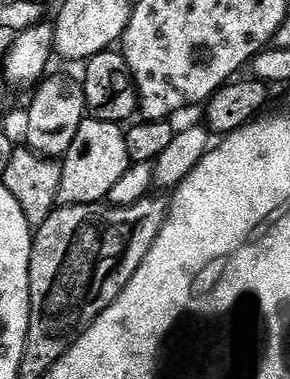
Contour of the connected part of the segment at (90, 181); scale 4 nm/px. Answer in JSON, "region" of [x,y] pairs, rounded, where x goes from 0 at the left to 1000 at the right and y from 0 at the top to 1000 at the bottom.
{"region":[[[290,311],[252,364],[252,385],[210,414],[210,501],[200,536],[217,544],[269,538],[338,541],[366,530],[376,501],[431,462],[455,427],[434,393],[438,351],[390,322]]]}

